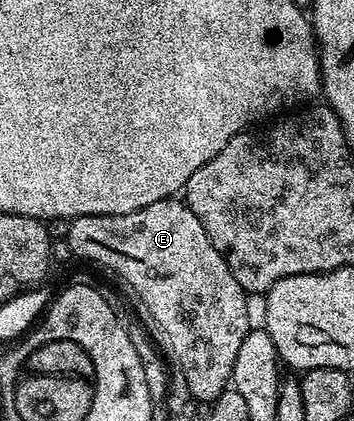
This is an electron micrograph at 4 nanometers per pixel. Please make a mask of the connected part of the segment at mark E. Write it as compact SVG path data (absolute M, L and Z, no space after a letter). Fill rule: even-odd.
M177 197L156 200L148 208L140 208L127 214L89 214L70 219L71 227L66 238L75 259L91 258L119 274L134 289L150 318L162 329L166 346L179 366L180 375L188 382L188 392L199 403L209 404L220 392L231 385L234 377L236 355L244 336L252 329L250 310L246 307L248 295L236 284L236 276L228 268L224 256L216 252L204 224L196 220L196 212Z

